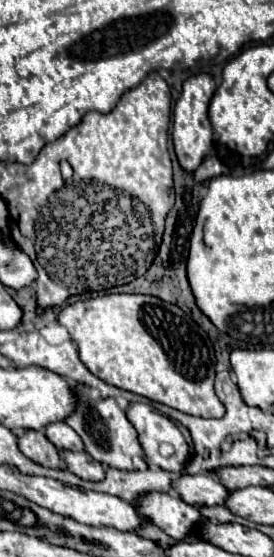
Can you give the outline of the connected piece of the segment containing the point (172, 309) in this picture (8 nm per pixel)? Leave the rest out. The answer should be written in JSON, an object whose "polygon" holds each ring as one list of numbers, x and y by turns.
{"polygon":[[103,294,65,307,59,323,77,343,85,367,105,383,187,415,205,419,225,415,225,405,213,389,217,361,213,343,177,305,151,295]]}

